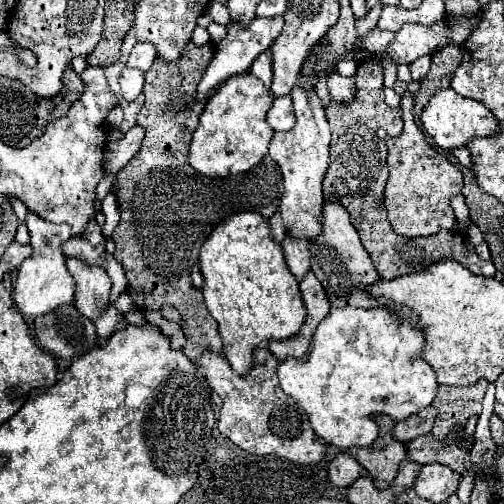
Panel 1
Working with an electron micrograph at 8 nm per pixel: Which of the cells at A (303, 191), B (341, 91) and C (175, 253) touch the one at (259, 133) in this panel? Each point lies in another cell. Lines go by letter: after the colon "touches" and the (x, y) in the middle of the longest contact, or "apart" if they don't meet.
A: touches (269, 143)
B: apart
C: touches (230, 174)

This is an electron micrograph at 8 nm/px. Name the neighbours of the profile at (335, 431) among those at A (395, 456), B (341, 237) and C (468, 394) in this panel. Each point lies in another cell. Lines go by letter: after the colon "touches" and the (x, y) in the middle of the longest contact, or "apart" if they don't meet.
A: touches (377, 427)
B: touches (356, 307)
C: touches (435, 394)

